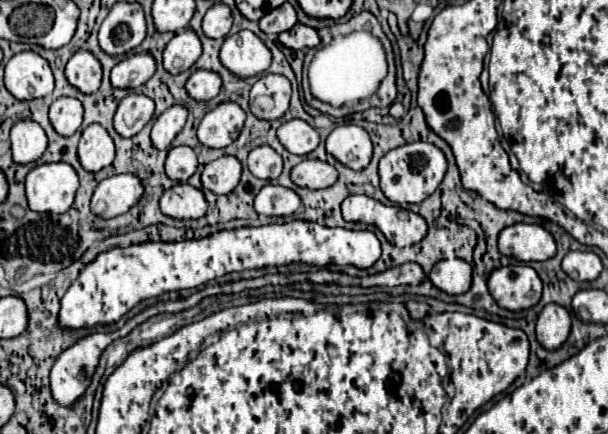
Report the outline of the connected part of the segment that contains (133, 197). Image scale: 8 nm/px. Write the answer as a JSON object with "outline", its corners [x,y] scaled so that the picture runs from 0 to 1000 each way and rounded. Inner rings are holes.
{"outline":[[[201,399],[171,412],[151,449],[151,491],[168,505],[184,505],[214,486],[237,449],[237,426],[224,403]]]}

